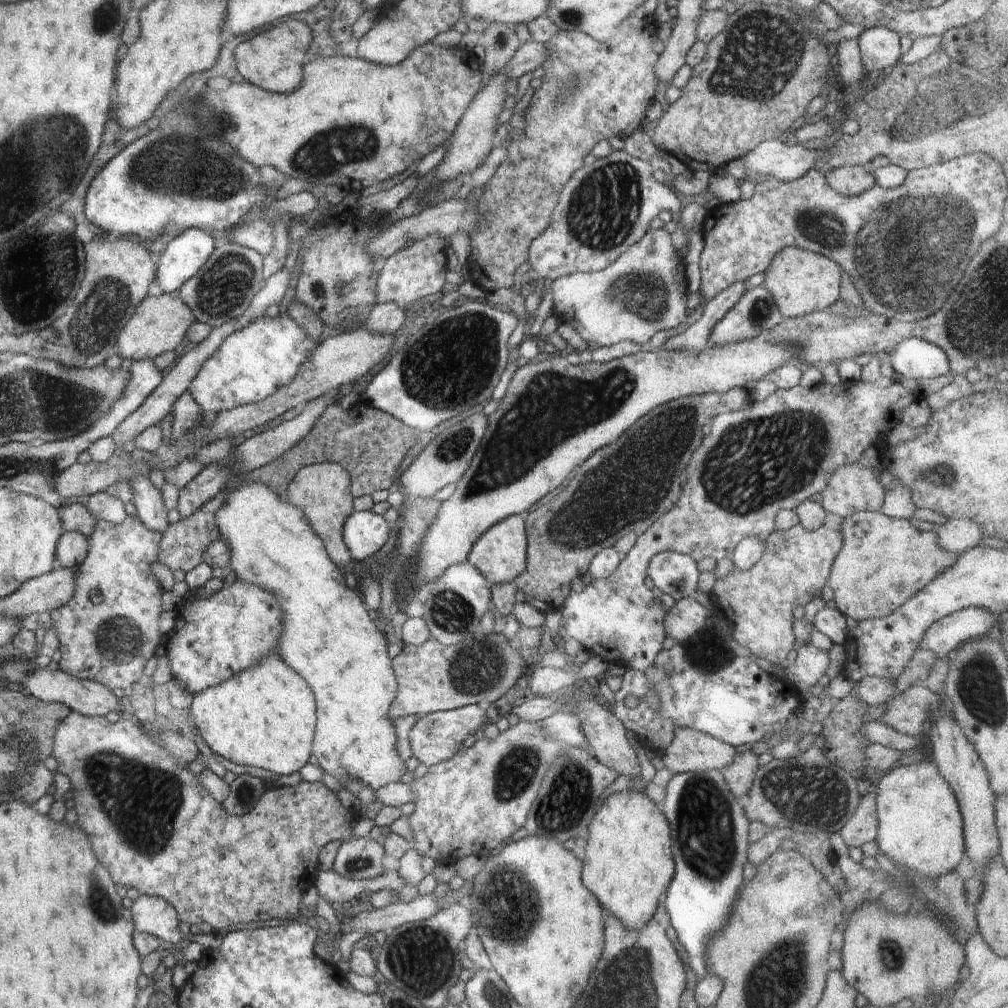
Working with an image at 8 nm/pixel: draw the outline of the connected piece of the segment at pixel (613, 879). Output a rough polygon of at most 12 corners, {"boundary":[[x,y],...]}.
{"boundary":[[645,792],[589,822],[582,882],[628,930],[675,873],[670,826]]}

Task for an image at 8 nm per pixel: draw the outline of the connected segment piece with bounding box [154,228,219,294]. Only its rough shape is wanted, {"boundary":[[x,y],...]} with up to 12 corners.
{"boundary":[[188,228],[172,238],[156,268],[175,294],[206,264],[218,237]]}

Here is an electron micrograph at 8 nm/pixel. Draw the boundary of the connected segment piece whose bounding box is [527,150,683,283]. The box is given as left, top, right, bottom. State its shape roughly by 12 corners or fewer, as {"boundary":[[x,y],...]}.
{"boundary":[[625,150],[578,168],[529,246],[549,283],[604,270],[681,195]]}

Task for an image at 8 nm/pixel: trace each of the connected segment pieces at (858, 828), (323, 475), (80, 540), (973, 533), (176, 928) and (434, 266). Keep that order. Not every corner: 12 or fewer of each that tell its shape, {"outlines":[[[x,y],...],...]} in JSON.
{"outlines":[[[874,789],[861,794],[839,834],[848,847],[876,840]],[[336,462],[302,467],[286,500],[306,514],[338,567],[356,567],[343,528],[350,474]],[[64,532],[54,560],[74,571],[84,562],[88,537]],[[964,518],[941,519],[938,544],[960,555],[983,538],[980,526]],[[140,895],[131,913],[138,932],[172,944],[180,931],[174,906],[164,898]],[[430,234],[384,262],[376,305],[400,308],[440,292],[448,270]]]}

